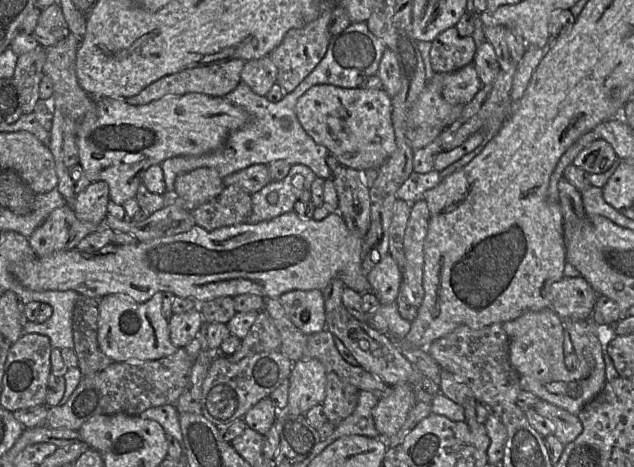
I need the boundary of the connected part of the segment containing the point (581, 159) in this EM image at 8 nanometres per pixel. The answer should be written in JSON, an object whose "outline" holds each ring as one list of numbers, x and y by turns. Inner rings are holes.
{"outline":[[593,141,573,160,573,164,589,174,606,172,617,160,617,155,607,141]]}

